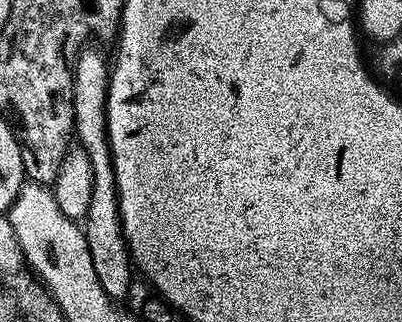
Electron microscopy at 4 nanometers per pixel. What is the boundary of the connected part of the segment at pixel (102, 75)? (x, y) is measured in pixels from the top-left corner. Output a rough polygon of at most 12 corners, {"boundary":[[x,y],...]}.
{"boundary":[[74,57],[73,122],[87,152],[87,252],[103,292],[122,300],[135,267],[121,227],[106,132],[109,64]]}

